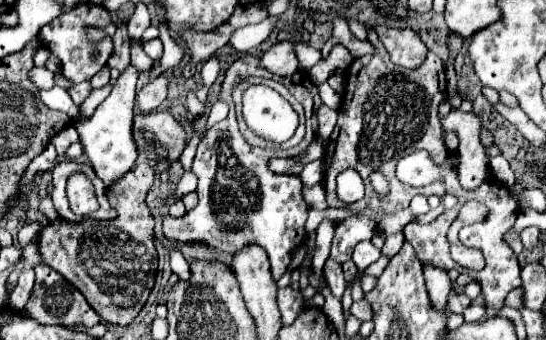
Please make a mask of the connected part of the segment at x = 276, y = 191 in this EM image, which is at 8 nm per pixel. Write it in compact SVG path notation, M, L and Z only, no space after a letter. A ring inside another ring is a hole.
M242 54L226 70L218 100L224 100L229 104L228 118L224 122L214 124L206 132L206 136L198 144L198 150L192 162L192 172L198 176L196 192L200 196L200 202L192 210L186 210L184 216L174 218L172 214L164 214L162 232L166 234L166 238L174 242L208 242L214 248L224 250L228 254L232 254L232 248L240 248L240 244L256 242L266 250L270 258L272 278L280 280L280 276L286 272L286 266L292 260L292 252L296 248L294 244L296 234L306 224L308 206L302 198L300 178L290 174L274 174L268 168L268 164L272 158L298 156L316 138L316 128L318 128L318 122L314 116L316 100L318 100L316 86L308 80L306 72L296 72L294 76L280 78L260 66L260 56ZM238 76L263 77L288 86L290 94L306 110L306 136L299 146L294 146L290 150L264 150L264 148L252 148L246 144L246 140L240 136L235 106L230 100L230 90Z

